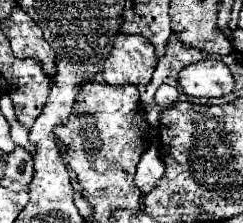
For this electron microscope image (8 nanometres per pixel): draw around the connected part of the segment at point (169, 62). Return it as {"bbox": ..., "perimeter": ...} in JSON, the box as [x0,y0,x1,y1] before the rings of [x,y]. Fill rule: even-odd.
{"bbox":[151,35,207,103],"perimeter":[[[174,35],[168,39],[168,47],[166,47],[166,55],[160,59],[160,63],[158,63],[158,67],[156,67],[156,71],[154,71],[153,77],[151,79],[154,85],[172,85],[178,90],[179,97],[178,102],[181,101],[190,101],[193,103],[198,103],[198,99],[207,99],[207,98],[193,98],[188,95],[184,95],[184,91],[182,91],[182,87],[180,87],[180,81],[178,81],[178,73],[184,69],[184,67],[188,67],[190,63],[198,63],[206,58],[206,55],[202,53],[199,49],[192,49],[192,47],[184,47]]]}

